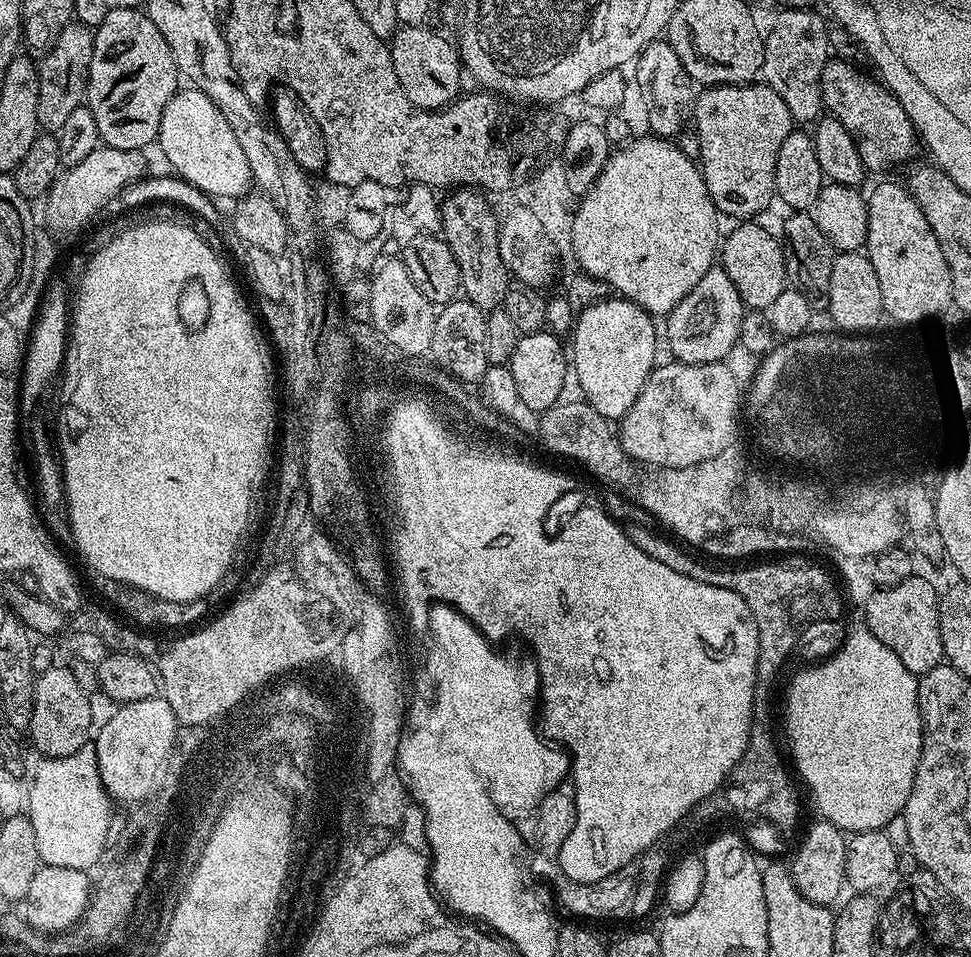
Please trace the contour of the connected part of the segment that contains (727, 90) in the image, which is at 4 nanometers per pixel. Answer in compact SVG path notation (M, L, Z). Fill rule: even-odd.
M763 82L714 84L705 87L703 91L697 95L692 105L692 120L696 124L696 140L700 143L698 167L704 175L706 190L721 217L733 216L736 222L759 217L756 215L776 196L774 166L778 162L778 149L794 131L790 110L786 102L778 98L776 91Z

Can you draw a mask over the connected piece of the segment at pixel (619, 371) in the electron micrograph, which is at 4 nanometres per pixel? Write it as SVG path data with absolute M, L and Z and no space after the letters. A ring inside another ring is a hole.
M597 299L577 315L570 333L570 368L586 403L610 422L616 422L634 406L642 386L657 367L658 324L634 302L611 299Z

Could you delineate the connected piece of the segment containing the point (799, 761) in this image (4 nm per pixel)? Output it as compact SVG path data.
M863 632L856 633L835 650L837 652L829 660L802 669L788 684L788 744L792 747L792 760L796 763L796 768L800 771L805 786L812 791L812 800L816 803L816 808L820 811L819 815L823 819L838 826L845 834L884 830L889 827L887 824L895 816L897 819L903 813L906 798L910 798L910 790L914 786L914 774L918 770L918 762L922 754L924 727L918 706L920 682L910 670L906 670L906 666L902 666L902 658L898 658L898 654L894 654L894 650L890 650L890 646L878 642L878 638L874 638L874 634L868 636Z

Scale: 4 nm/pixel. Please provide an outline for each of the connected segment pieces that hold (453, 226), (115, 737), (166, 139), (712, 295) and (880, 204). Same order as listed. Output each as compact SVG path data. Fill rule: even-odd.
M460 186L443 197L440 213L444 227L442 239L450 246L458 262L463 299L474 302L474 306L479 308L491 310L503 305L510 283L510 268L502 246L500 248L500 228L487 198L475 187Z
M159 695L119 705L115 710L117 712L101 726L100 733L99 728L95 733L96 765L109 797L117 805L133 806L142 803L149 793L152 772L156 772L157 765L164 760L168 740L178 740L178 721L171 704Z
M181 87L170 98L160 123L158 145L160 144L161 154L168 159L168 164L172 167L169 169L175 175L181 176L186 182L198 186L198 190L205 192L209 198L217 198L216 196L239 198L246 195L252 188L252 174L249 163L241 155L240 147L237 147L238 138L234 136L230 122L226 122L226 118L222 116L222 111L218 110L218 106L210 97L207 97L196 87L185 87Z
M713 266L710 270L706 270L706 274L702 274L698 286L694 286L694 290L690 290L690 294L686 294L686 298L682 298L682 302L678 302L678 306L674 306L674 310L667 313L663 321L665 324L662 324L662 336L663 339L664 336L668 339L668 348L676 355L673 357L679 363L719 364L728 358L724 356L731 354L732 347L734 349L737 347L745 311L738 290L734 290L734 282L730 282L730 274L726 274L726 270L722 267Z
M884 180L867 193L868 201L868 243L866 255L874 266L874 274L878 274L878 286L882 286L882 302L884 309L891 309L892 315L901 320L916 320L916 317L928 316L937 309L945 313L953 307L952 279L950 266L946 266L946 257L942 255L942 246L938 246L938 238L934 238L934 230L930 230L930 222L926 222L926 214L918 210L918 202L909 194L903 183L895 184L892 180Z

